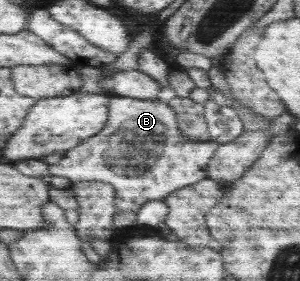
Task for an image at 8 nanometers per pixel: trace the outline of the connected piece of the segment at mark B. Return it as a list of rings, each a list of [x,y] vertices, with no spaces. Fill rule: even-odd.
[[[110,95],[108,110],[107,123],[100,132],[85,139],[73,149],[64,152],[65,157],[61,161],[49,165],[51,176],[67,177],[73,183],[95,180],[110,183],[116,191],[114,204],[119,211],[119,216],[125,211],[139,211],[139,208],[148,201],[163,200],[170,193],[208,177],[207,165],[220,143],[211,139],[191,141],[182,136],[175,112],[168,102],[162,102],[159,99],[150,100]]]

